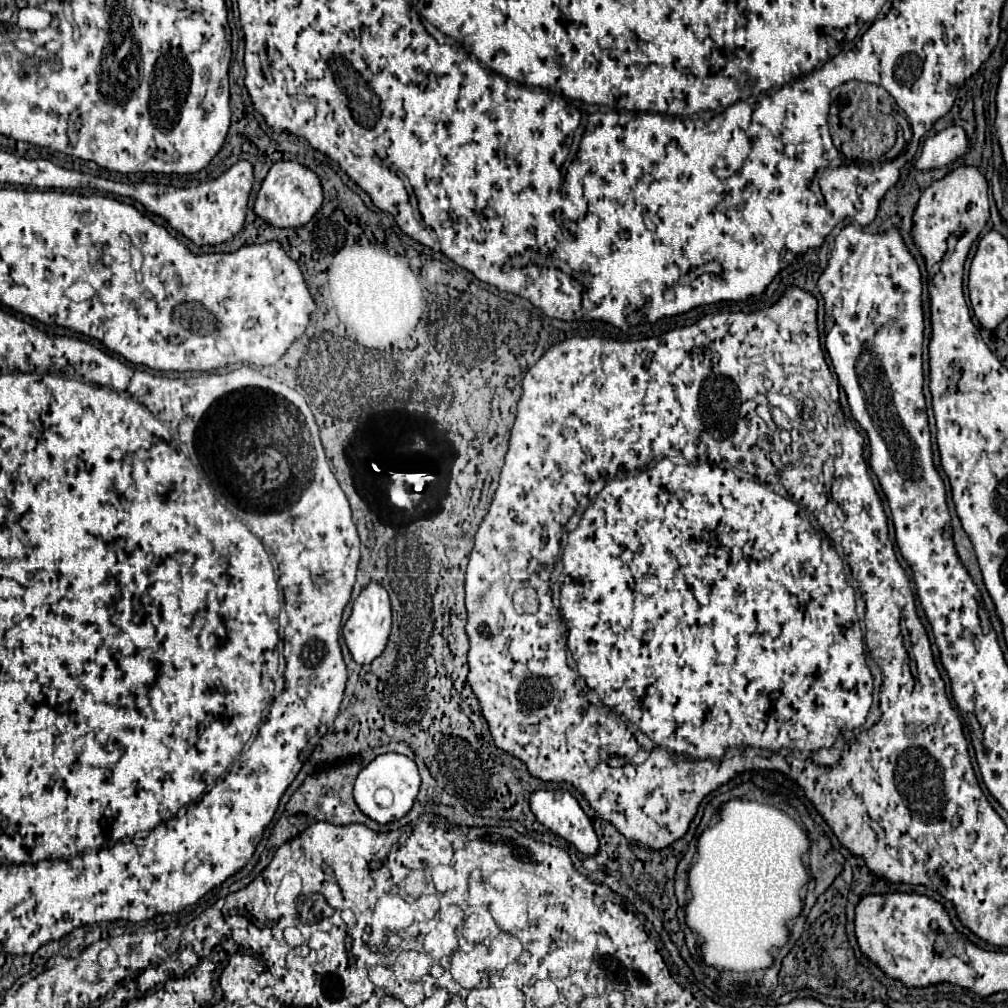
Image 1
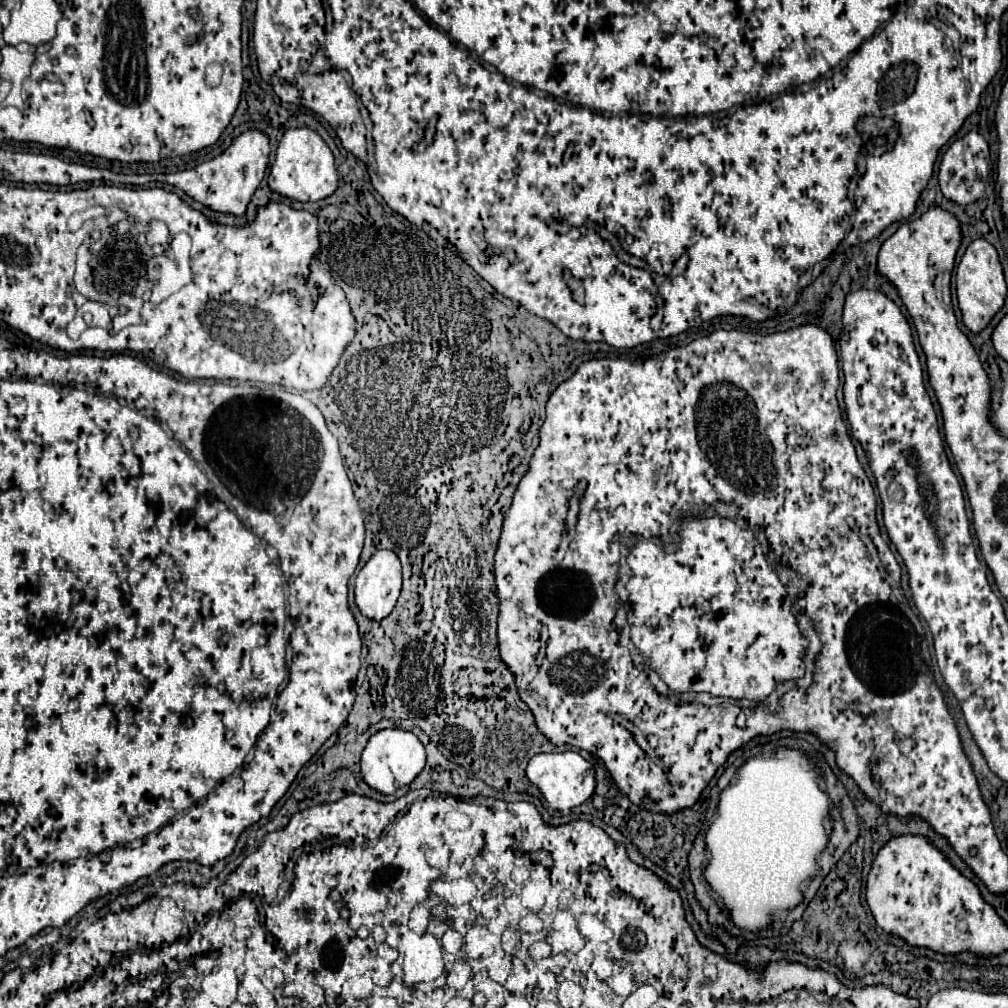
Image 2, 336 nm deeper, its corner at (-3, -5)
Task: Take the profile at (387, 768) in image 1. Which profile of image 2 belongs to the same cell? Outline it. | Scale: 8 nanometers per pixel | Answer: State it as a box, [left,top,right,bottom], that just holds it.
[360,728,426,794]

